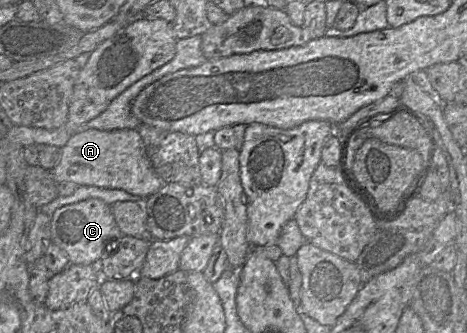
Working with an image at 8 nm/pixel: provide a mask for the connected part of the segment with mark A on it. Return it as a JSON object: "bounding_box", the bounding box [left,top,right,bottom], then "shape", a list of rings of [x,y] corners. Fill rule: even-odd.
{"bounding_box":[50,129,164,199],"shape":[[[136,129],[79,130],[61,148],[61,158],[50,171],[58,184],[68,181],[78,186],[121,189],[145,199],[156,193],[164,184],[154,171],[146,155],[143,140]]]}

